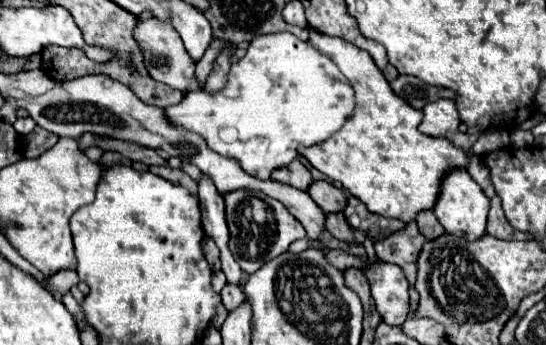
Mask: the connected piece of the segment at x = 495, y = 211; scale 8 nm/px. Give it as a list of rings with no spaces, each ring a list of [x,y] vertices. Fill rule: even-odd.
[[[494,195],[490,199],[490,213],[488,213],[486,233],[492,235],[492,237],[498,237],[498,239],[506,239],[506,241],[512,241],[512,239],[530,239],[528,233],[520,233],[520,231],[514,233],[512,225],[504,217],[504,211],[500,207],[500,197],[498,195]]]

